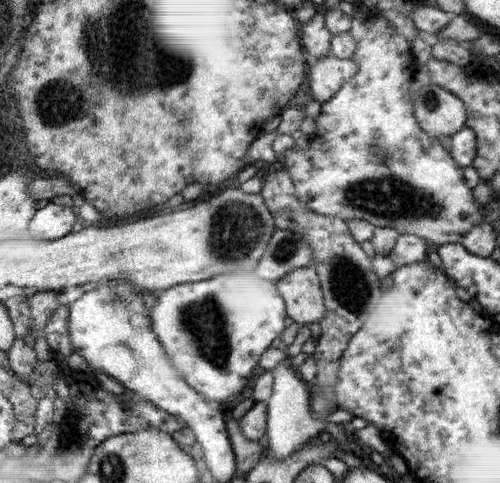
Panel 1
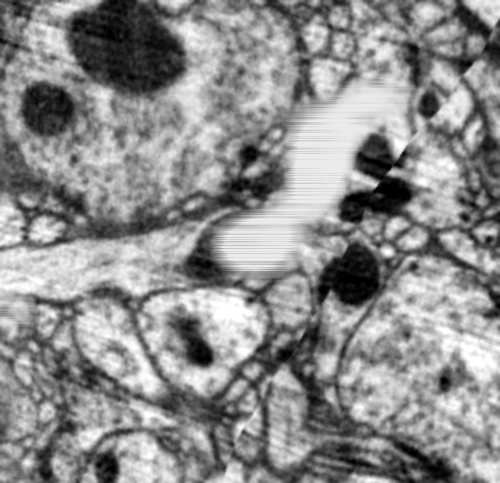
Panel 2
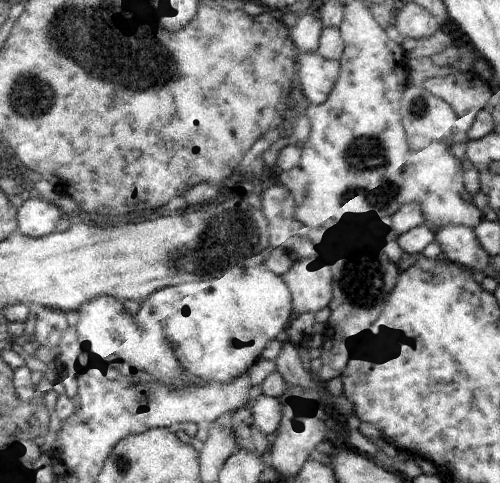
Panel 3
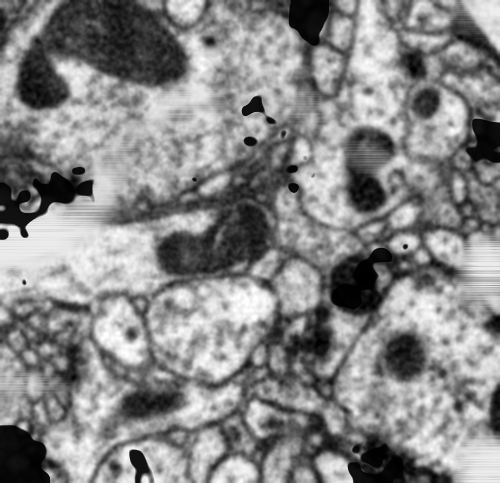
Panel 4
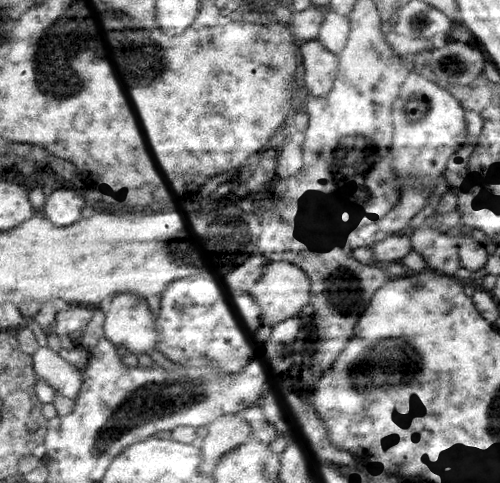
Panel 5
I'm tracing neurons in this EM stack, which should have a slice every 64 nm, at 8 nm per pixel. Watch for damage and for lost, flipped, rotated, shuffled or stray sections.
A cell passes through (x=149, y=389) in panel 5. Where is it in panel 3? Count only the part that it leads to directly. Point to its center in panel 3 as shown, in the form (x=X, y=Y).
(x=111, y=406)

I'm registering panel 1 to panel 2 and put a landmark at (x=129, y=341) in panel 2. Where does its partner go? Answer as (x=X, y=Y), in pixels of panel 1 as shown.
(x=140, y=339)

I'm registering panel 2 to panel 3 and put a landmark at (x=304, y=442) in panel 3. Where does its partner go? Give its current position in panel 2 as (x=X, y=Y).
(x=296, y=452)

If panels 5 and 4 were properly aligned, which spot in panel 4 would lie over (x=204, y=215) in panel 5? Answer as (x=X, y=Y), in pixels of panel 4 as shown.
(x=218, y=208)

